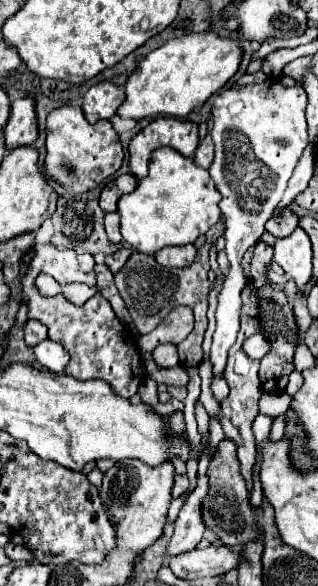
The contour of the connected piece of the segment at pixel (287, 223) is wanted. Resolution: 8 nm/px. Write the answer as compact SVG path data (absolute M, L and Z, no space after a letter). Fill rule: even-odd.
M288 209L282 215L278 215L266 223L266 231L270 235L274 235L276 239L284 239L284 237L292 235L292 231L296 227L298 227L298 217L294 213L290 213Z

